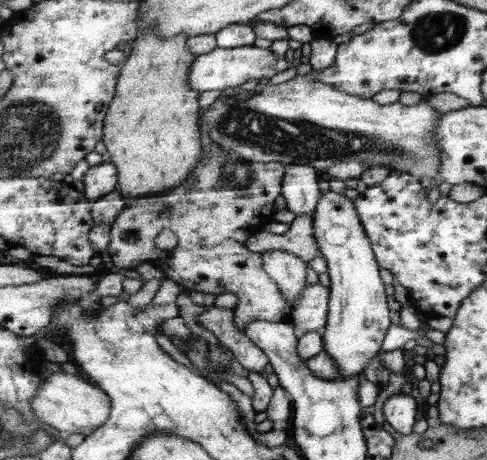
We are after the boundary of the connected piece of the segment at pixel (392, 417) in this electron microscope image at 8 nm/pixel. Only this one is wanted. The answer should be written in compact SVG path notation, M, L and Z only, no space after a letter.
M408 390L394 394L386 399L382 406L385 421L402 434L413 432L413 426L417 423L417 400L410 396Z

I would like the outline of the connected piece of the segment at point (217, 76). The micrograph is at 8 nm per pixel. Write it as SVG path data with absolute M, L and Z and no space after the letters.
M256 45L238 48L220 48L217 46L214 50L198 55L194 59L189 72L189 85L198 92L224 90L242 86L248 80L257 79L259 82L265 82L272 76L288 70L288 68L290 68L290 62L284 57L278 56L270 48L259 48Z

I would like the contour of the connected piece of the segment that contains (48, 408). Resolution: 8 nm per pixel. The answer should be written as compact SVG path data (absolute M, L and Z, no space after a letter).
M59 368L44 378L41 387L34 393L32 405L37 417L43 420L44 426L62 436L70 434L90 436L112 414L112 401L100 386L81 375L65 373Z

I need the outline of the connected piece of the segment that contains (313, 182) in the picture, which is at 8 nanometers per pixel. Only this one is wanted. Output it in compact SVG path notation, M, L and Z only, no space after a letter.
M306 165L286 166L282 178L281 195L285 198L286 209L296 215L313 215L321 200L318 187L321 173Z

